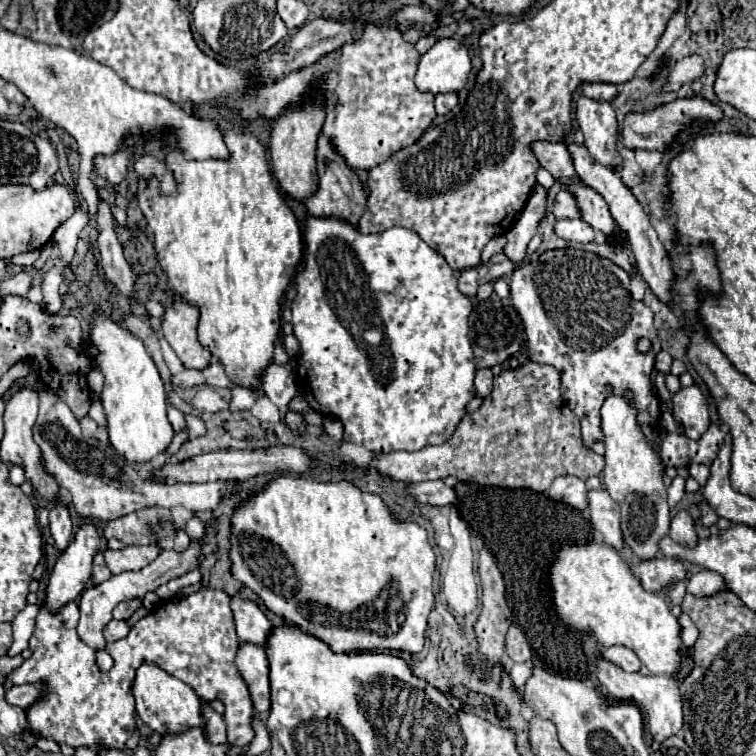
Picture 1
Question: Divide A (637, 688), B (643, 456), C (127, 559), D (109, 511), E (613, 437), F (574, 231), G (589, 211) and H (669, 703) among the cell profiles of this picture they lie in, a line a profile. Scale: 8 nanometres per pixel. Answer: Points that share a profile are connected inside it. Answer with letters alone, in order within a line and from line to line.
A H
B E
C
D
F
G

